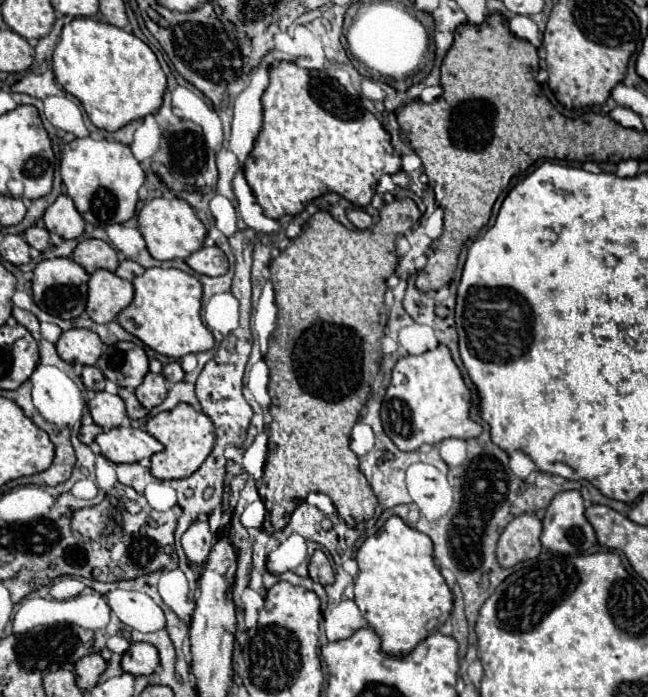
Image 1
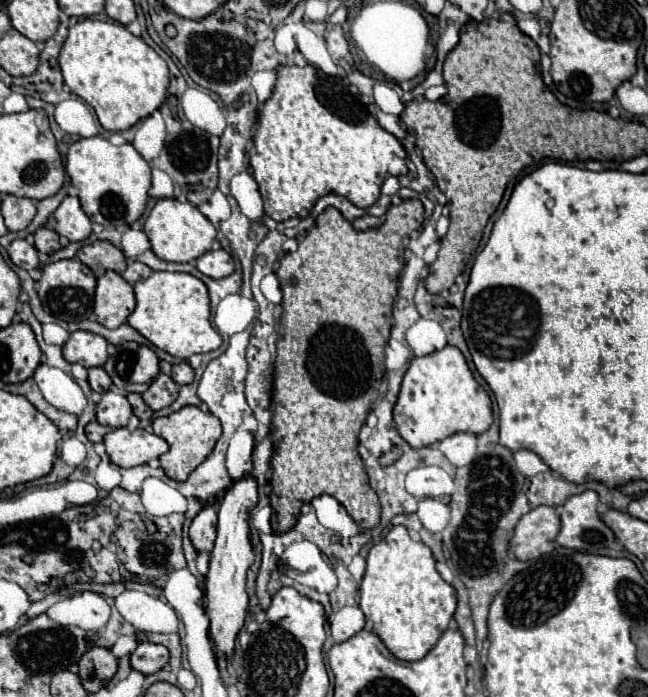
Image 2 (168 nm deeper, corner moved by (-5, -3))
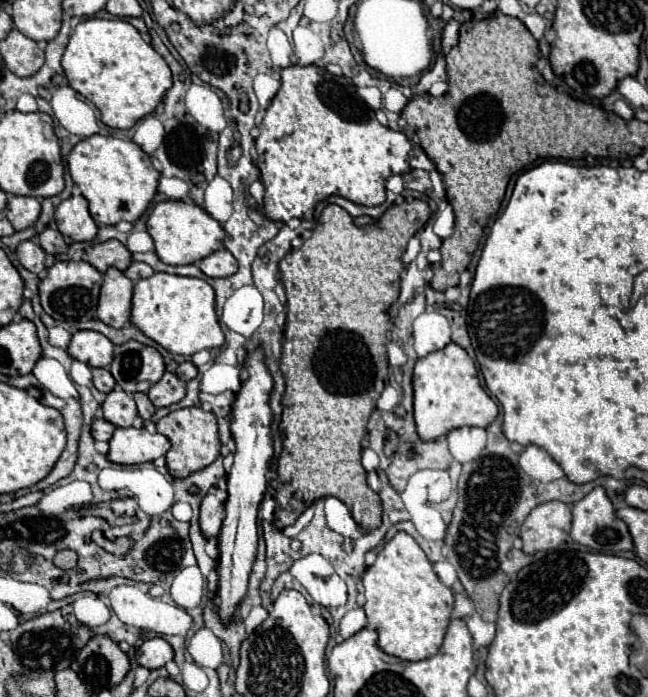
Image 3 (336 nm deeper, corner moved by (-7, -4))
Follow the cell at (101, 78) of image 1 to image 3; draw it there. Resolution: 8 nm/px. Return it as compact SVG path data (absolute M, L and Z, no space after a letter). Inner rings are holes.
M92 17L92 19L80 21L74 27L70 35L70 43L62 55L62 67L70 87L82 97L86 97L88 101L92 101L102 113L100 117L102 123L106 123L112 129L130 129L138 119L154 113L164 93L172 87L172 73L164 57L158 51L154 51L154 47L148 45L128 21L122 21L122 19Z

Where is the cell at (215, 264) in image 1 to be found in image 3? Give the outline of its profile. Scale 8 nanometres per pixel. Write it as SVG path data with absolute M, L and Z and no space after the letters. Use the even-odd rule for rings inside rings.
M226 249L214 251L212 255L204 257L198 263L198 267L208 277L228 277L228 275L234 275L238 271L238 265L236 265L234 255L230 251L226 251Z

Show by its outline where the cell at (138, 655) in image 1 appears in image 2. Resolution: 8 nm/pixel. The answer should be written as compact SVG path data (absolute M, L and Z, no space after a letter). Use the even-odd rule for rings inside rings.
M142 642L138 644L138 648L132 652L130 656L130 664L134 670L142 672L142 674L154 674L158 670L164 668L164 664L168 662L170 654L168 648L162 644L152 644L152 642Z

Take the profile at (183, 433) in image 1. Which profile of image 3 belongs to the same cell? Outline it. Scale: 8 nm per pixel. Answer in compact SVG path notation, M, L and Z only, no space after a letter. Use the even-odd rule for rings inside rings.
M186 407L186 409L178 409L168 413L166 417L162 417L156 423L158 433L166 435L172 443L170 451L166 453L166 465L168 465L168 473L174 479L184 479L186 475L200 471L204 467L208 467L218 455L220 455L220 437L218 437L218 423L212 411L204 411L202 407Z

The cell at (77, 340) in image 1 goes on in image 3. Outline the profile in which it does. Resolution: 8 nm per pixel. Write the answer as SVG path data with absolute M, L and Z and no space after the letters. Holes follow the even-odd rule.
M76 331L68 345L68 355L90 367L108 367L114 345L98 331Z

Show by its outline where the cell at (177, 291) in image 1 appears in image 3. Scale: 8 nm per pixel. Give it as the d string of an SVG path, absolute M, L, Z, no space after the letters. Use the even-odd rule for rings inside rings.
M154 273L134 285L132 325L146 337L174 355L194 355L202 349L216 349L224 343L224 333L214 311L214 289L196 277Z

